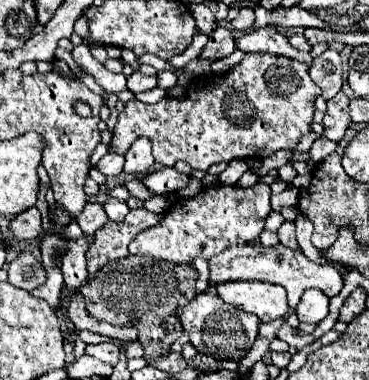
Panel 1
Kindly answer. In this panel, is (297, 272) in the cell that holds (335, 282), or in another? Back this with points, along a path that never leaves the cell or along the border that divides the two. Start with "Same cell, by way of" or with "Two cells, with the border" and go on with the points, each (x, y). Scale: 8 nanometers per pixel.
Same cell, by way of (308, 282)

